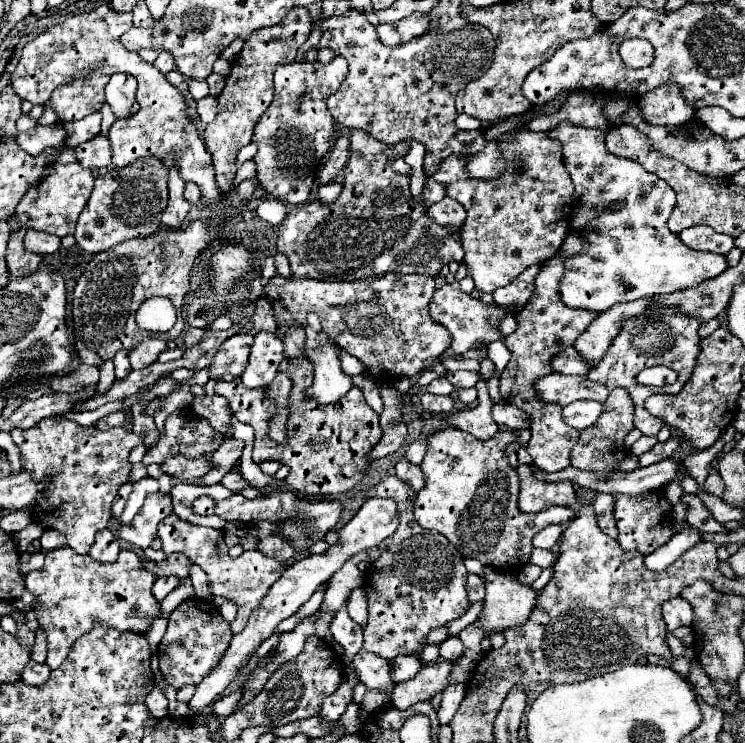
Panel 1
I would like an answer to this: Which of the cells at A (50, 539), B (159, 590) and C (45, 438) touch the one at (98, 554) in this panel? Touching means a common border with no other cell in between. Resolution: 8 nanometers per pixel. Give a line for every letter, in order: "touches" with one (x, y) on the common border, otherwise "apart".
A: apart
B: apart
C: touches (94, 538)

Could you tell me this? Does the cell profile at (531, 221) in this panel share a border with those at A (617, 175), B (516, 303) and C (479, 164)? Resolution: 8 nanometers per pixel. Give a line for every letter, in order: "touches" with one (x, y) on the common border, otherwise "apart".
A: touches (564, 165)
B: touches (516, 277)
C: touches (483, 178)

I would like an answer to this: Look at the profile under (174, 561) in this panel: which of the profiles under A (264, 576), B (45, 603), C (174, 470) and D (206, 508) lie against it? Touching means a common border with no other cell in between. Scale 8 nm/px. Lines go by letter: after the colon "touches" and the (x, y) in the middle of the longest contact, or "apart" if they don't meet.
A: touches (183, 555)
B: touches (148, 569)
C: apart
D: apart

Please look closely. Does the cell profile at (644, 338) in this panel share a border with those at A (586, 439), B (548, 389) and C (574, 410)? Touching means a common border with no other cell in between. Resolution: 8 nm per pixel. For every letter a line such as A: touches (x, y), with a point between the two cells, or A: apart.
A: touches (633, 407)
B: touches (596, 381)
C: apart

